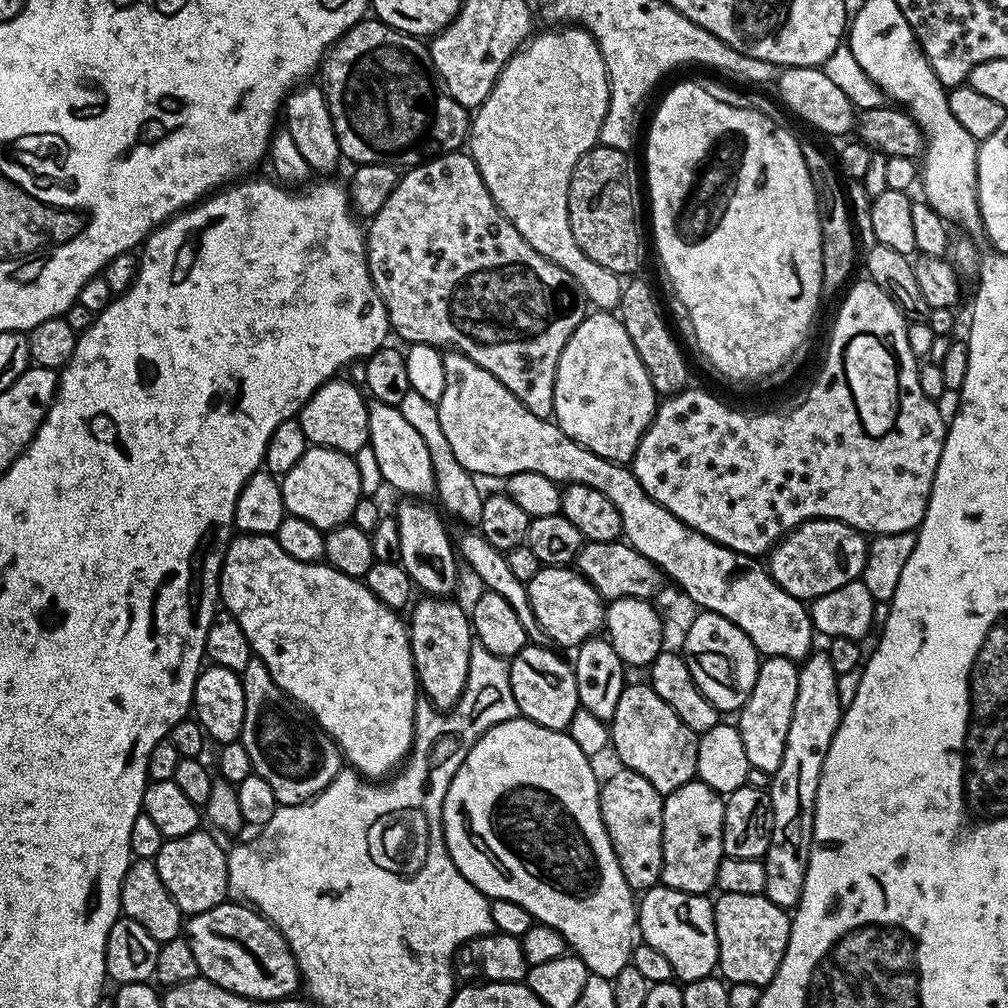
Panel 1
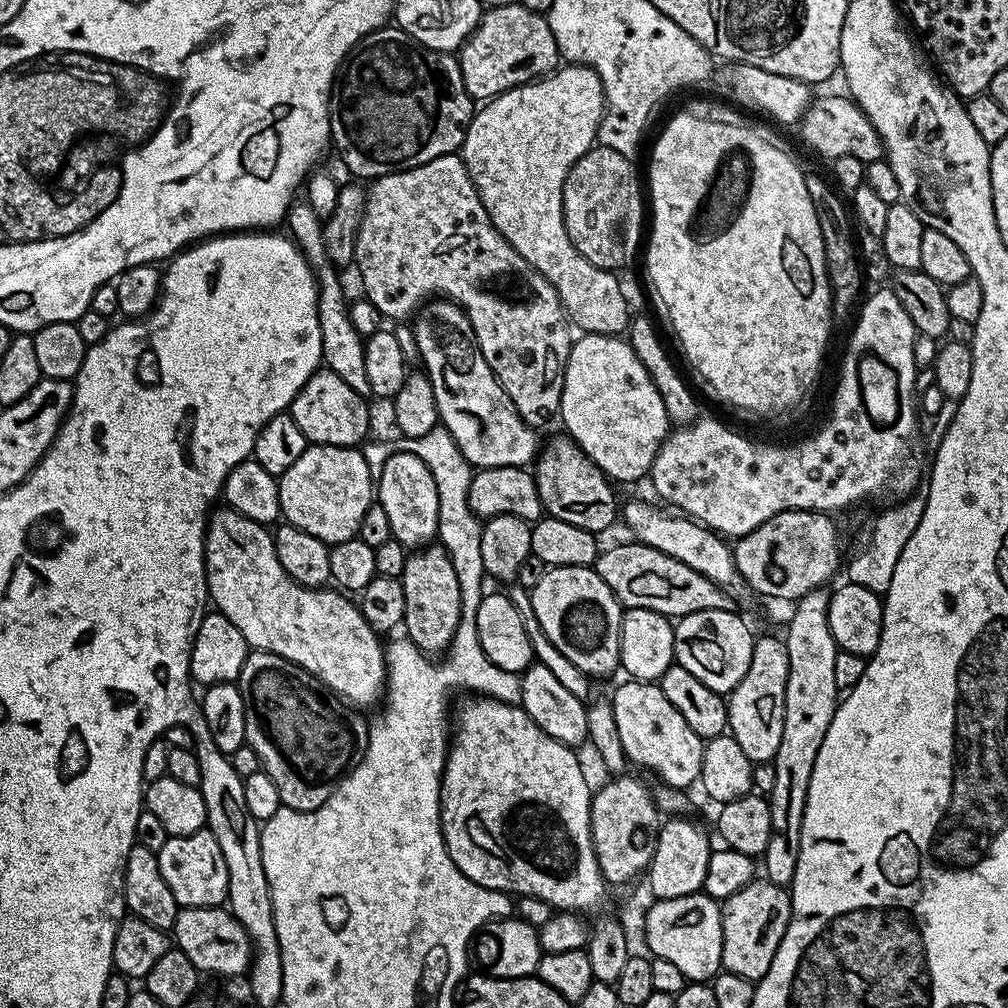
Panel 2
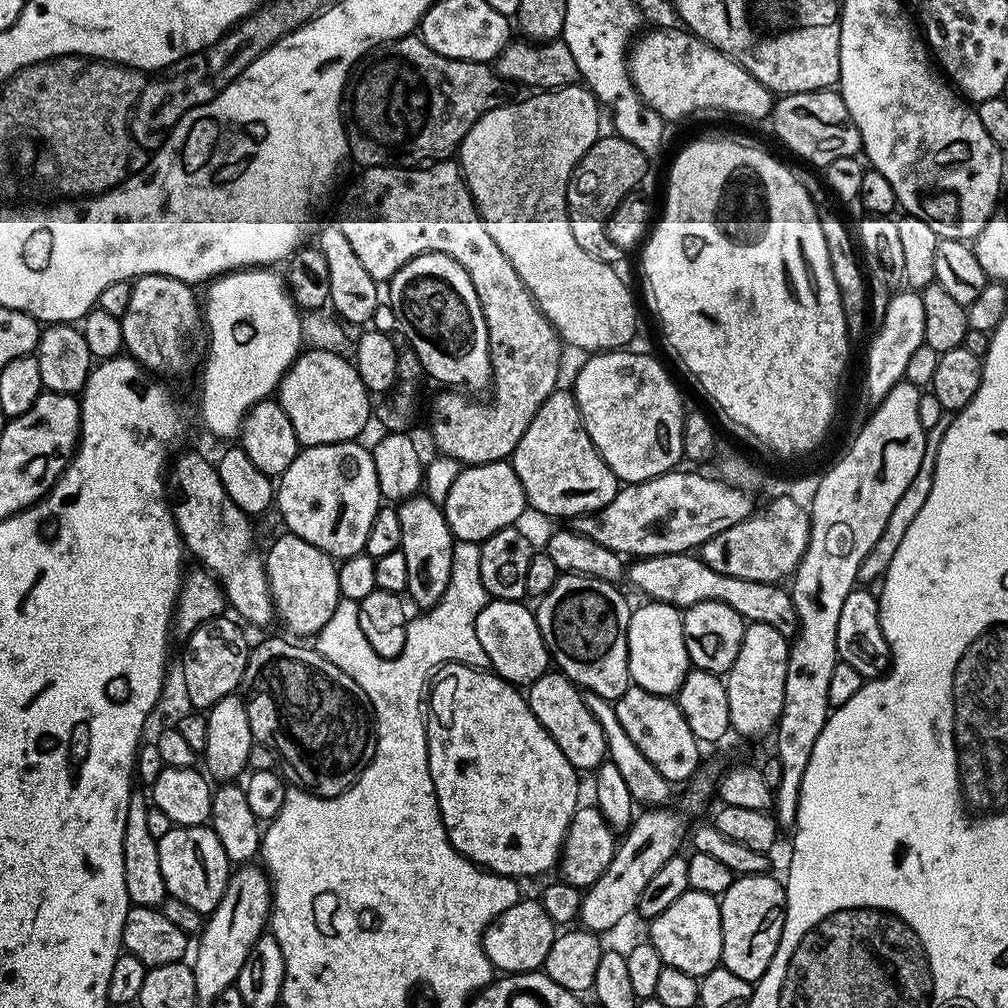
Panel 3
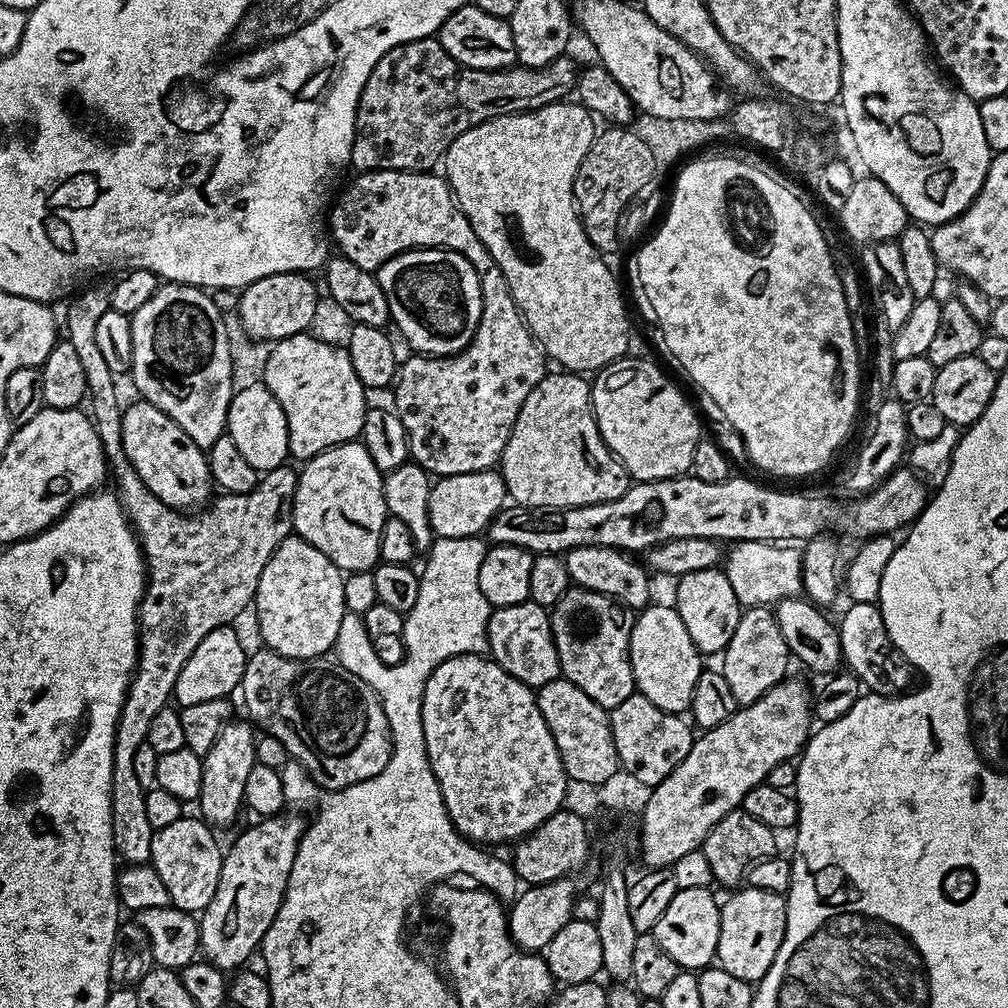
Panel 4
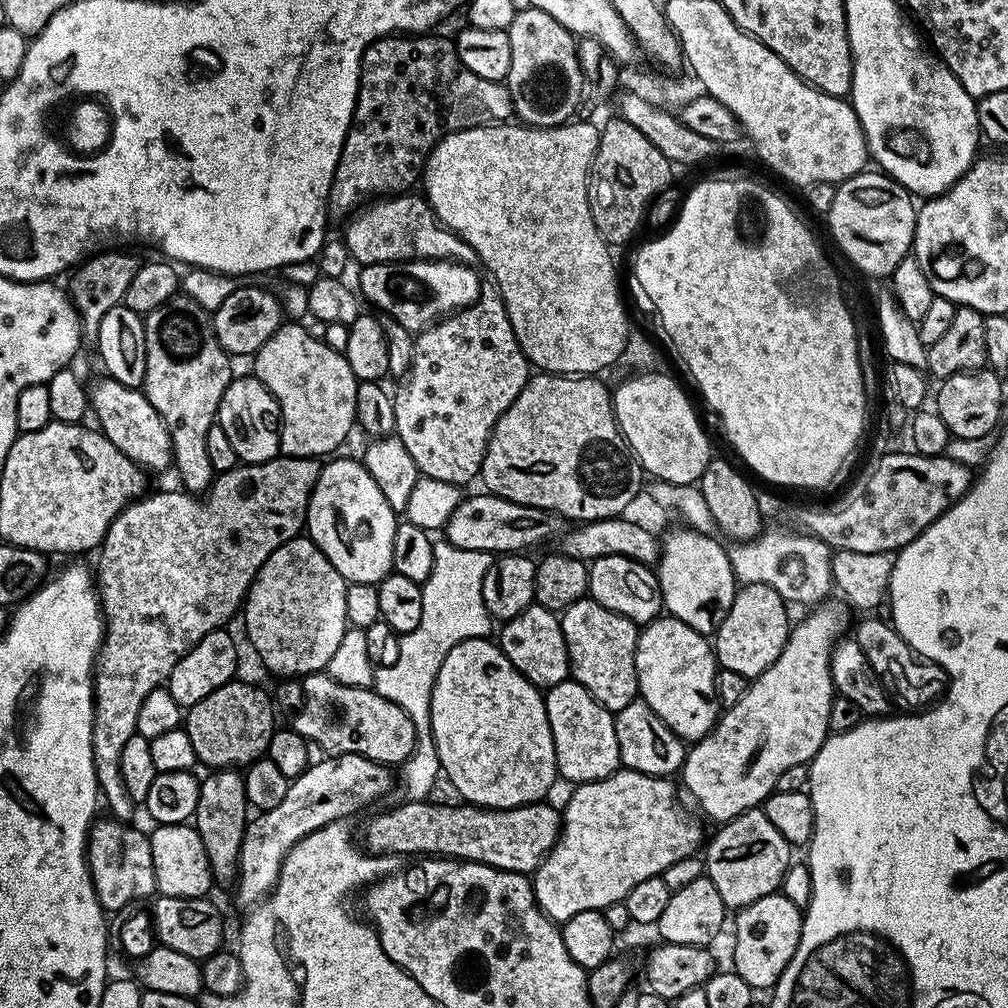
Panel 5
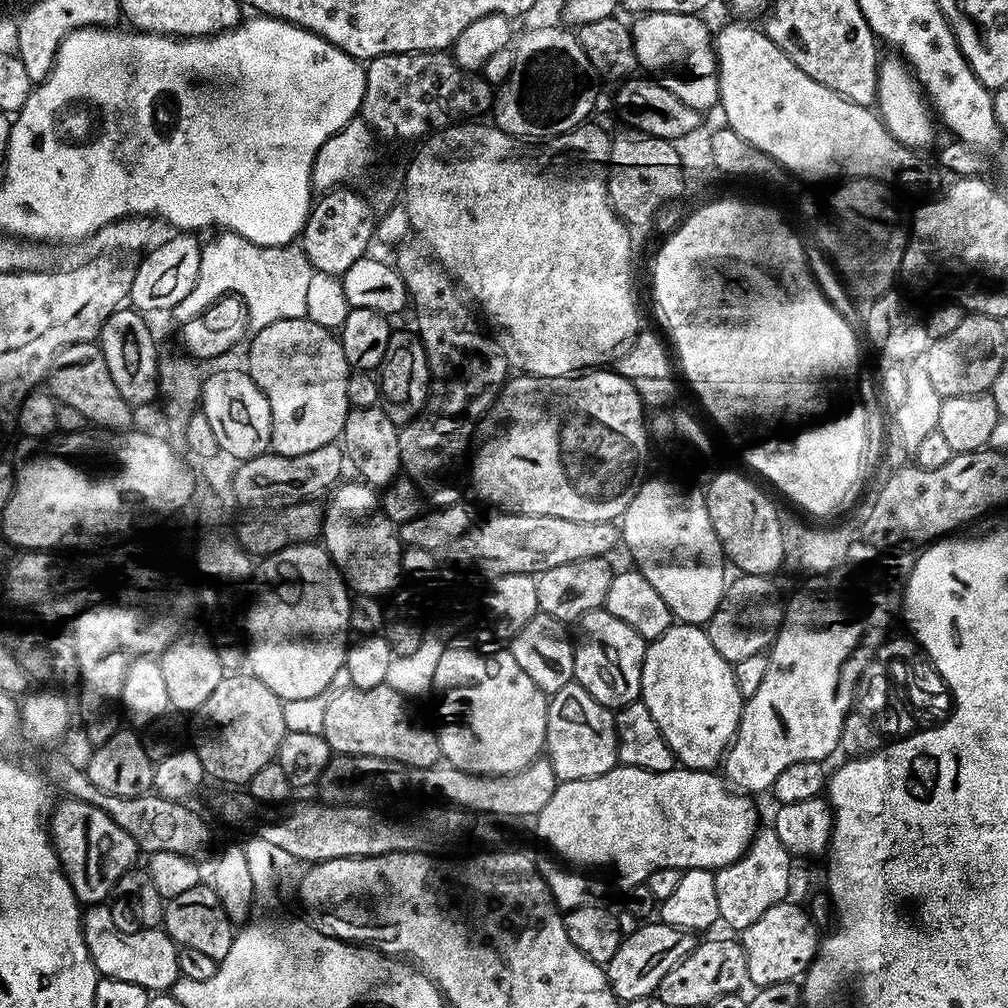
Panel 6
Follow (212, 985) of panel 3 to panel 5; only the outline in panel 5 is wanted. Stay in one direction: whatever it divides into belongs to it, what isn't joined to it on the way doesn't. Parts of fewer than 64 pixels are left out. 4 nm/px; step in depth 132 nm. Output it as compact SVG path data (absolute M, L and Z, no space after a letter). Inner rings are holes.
M325 755L320 759L324 760L309 763L308 769L289 783L286 798L282 798L274 810L253 815L245 824L238 875L234 881L236 900L244 910L259 904L272 891L286 854L299 840L335 820L347 821L348 816L382 799L391 790L392 780L394 784L394 772L389 765L365 756Z

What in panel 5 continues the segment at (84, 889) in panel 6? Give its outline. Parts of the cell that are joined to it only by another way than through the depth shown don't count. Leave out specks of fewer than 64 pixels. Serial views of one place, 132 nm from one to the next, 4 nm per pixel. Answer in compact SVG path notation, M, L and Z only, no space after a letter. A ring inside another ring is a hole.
M111 818L97 819L88 830L88 871L92 873L94 890L100 905L105 913L111 914L122 906L132 904L136 900L147 901L156 892L156 879L154 878L154 858L152 857L152 842L147 835L144 836L131 823Z

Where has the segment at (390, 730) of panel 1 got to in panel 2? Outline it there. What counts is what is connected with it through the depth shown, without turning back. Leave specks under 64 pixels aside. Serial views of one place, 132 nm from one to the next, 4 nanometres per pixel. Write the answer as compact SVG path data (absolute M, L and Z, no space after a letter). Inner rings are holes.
M217 507L208 517L208 530L204 534L204 565L208 595L215 611L238 626L249 649L278 654L302 666L318 677L324 687L357 709L365 710L383 697L386 691L386 648L383 643L380 645L381 637L372 629L370 622L366 622L359 607L348 601L351 599L343 591L328 586L307 588L294 582L294 578L282 570L273 533L265 525L238 514L233 508Z

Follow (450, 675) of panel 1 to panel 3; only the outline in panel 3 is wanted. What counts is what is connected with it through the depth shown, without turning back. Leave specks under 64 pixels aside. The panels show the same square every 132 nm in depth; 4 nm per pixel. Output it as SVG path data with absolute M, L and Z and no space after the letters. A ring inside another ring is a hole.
M417 494L411 496L408 500L399 501L396 513L398 514L398 523L402 525L402 542L400 543L400 551L406 554L406 582L408 590L407 599L417 604L417 609L427 610L433 608L442 598L442 594L446 594L446 586L450 586L450 566L452 565L452 545L454 537L450 526L444 517L444 509L439 503L436 504L432 500L433 497L428 494Z

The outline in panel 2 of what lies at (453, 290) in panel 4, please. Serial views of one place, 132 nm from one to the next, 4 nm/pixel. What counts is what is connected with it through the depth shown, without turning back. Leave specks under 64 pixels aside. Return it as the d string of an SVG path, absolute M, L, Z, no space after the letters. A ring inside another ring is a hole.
M432 298L415 313L410 327L417 342L419 359L424 360L423 371L433 386L439 423L453 436L458 450L462 450L462 454L468 459L473 469L497 468L498 466L523 468L531 465L538 455L538 440L536 444L536 436L532 433L535 432L533 425L521 418L514 402L506 394L506 390L500 385L496 375L492 373L492 367L488 365L481 345L480 348L476 345L477 329L468 320L464 309L447 298Z

